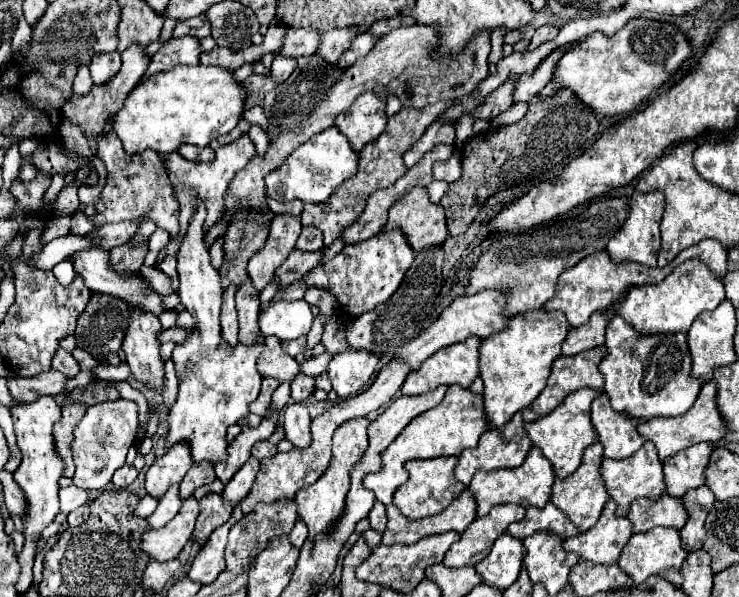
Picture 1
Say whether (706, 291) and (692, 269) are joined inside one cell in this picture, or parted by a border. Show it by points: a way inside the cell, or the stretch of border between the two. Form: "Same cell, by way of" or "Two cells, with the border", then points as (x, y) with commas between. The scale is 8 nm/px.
Same cell, by way of (698, 280)

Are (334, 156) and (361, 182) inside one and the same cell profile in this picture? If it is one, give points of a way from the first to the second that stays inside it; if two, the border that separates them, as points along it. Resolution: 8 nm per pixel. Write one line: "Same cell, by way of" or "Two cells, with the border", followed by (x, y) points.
Two cells, with the border (305, 203), (324, 204), (328, 202), (345, 180), (355, 176), (358, 170), (360, 154)

